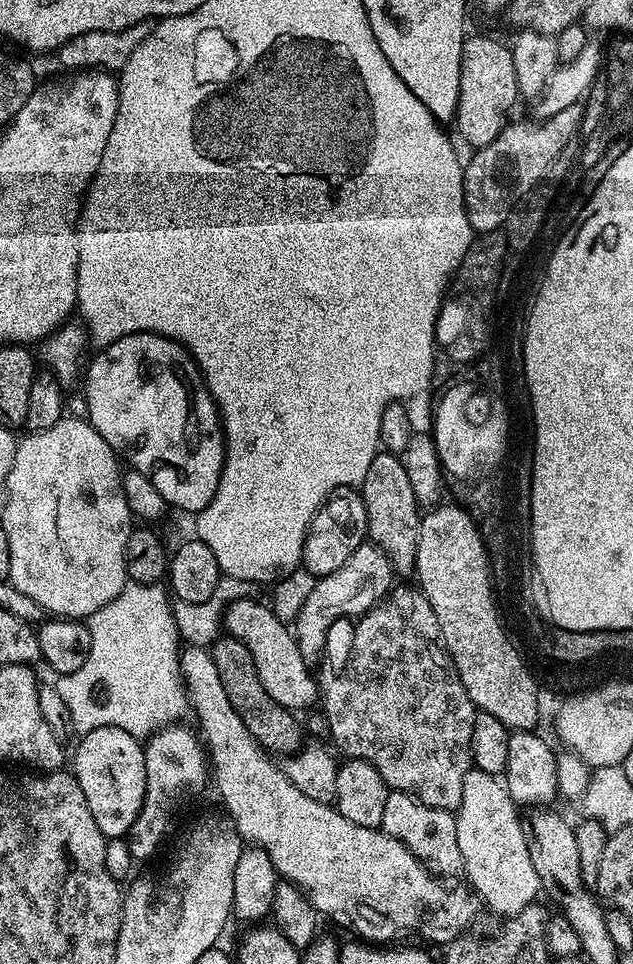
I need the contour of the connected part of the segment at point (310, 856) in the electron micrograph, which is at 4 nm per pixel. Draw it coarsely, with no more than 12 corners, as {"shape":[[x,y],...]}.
{"shape":[[207,647],[180,678],[223,811],[364,942],[447,946],[482,909],[401,840],[306,798]]}

